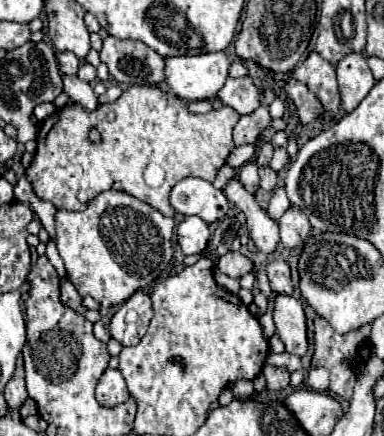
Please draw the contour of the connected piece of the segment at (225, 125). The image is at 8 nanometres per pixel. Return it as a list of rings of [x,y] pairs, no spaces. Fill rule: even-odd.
[[[132,85],[122,93],[118,101],[104,105],[100,103],[94,111],[82,109],[82,105],[78,103],[70,103],[58,109],[52,117],[48,117],[38,131],[38,147],[30,167],[26,169],[26,179],[30,181],[38,199],[50,201],[56,209],[82,211],[102,191],[116,189],[148,203],[166,217],[174,217],[176,211],[168,203],[170,189],[184,177],[200,177],[206,181],[214,181],[218,169],[226,163],[228,153],[234,149],[232,129],[238,119],[240,115],[228,105],[218,111],[212,109],[204,115],[194,115],[186,111],[186,101],[174,97],[174,93],[170,91],[148,85]],[[94,121],[98,131],[102,133],[100,143],[92,143],[88,139],[88,131],[94,127]]]

